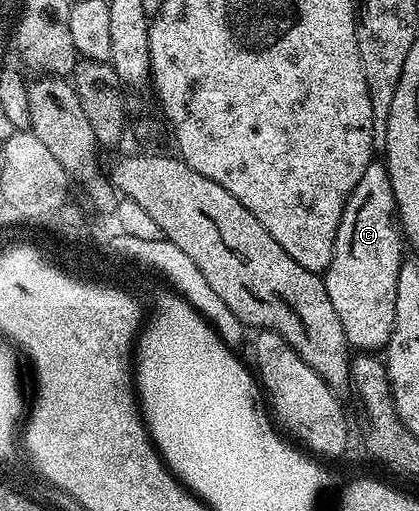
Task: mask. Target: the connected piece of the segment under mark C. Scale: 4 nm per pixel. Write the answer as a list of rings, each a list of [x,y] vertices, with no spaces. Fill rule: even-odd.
[[[371,162],[347,198],[331,262],[323,273],[327,298],[331,298],[331,306],[335,306],[339,322],[343,322],[343,334],[350,349],[373,354],[388,345],[395,326],[395,294],[403,263],[401,244],[403,229],[397,219],[388,167]]]

